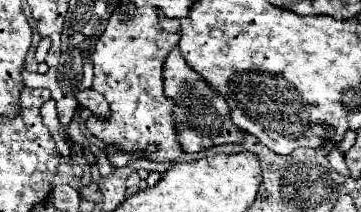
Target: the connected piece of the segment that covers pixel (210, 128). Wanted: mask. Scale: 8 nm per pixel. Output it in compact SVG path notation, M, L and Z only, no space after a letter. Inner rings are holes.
M174 47L170 55L166 55L162 75L164 91L168 99L174 101L174 125L178 127L178 143L184 153L198 153L226 143L242 143L244 133L230 121L230 107L224 97L216 95L202 79L202 75L196 75L196 71L188 67L178 47Z

